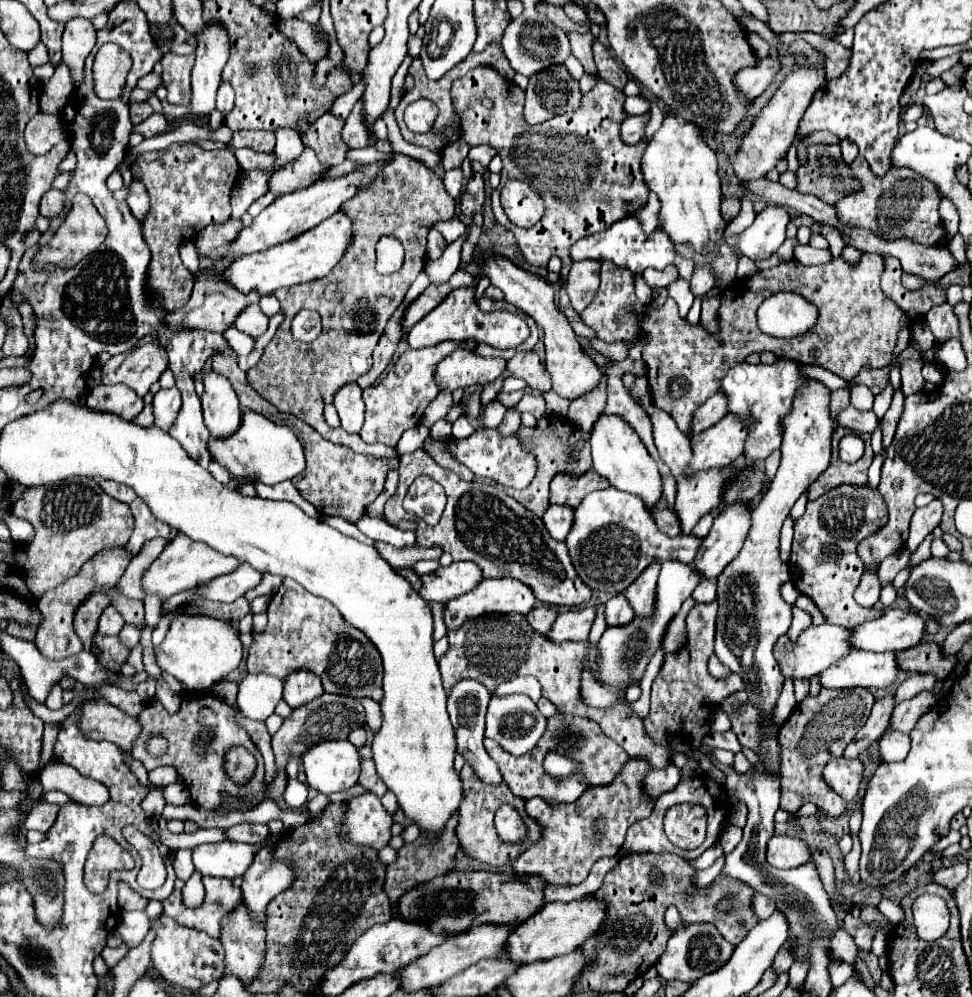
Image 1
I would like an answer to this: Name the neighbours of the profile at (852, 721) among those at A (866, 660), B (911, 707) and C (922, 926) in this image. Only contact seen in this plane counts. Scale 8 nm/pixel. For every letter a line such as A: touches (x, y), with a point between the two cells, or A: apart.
A: touches (847, 687)
B: apart
C: apart

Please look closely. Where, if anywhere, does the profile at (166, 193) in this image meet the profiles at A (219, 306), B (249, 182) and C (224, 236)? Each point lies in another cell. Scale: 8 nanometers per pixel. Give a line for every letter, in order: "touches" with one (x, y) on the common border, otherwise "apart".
A: touches (188, 299)
B: touches (231, 195)
C: touches (206, 225)

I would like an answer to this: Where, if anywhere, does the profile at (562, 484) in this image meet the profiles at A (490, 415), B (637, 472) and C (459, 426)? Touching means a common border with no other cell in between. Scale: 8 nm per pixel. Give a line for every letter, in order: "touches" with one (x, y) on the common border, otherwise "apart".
A: apart
B: touches (601, 476)
C: apart

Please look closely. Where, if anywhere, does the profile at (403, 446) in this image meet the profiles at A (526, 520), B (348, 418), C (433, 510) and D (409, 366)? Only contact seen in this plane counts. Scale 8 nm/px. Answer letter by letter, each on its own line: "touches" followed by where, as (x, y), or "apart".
A: touches (410, 451)
B: apart
C: apart
D: touches (406, 430)

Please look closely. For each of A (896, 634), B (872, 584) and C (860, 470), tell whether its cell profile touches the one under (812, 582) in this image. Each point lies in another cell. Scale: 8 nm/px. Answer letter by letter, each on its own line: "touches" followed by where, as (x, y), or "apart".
A: touches (865, 622)
B: touches (856, 589)
C: touches (836, 487)

